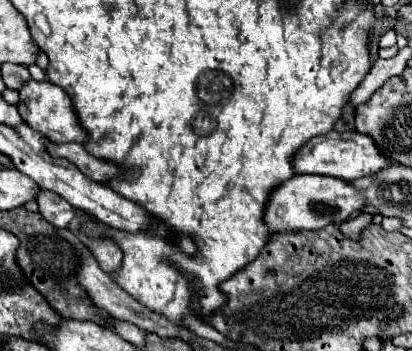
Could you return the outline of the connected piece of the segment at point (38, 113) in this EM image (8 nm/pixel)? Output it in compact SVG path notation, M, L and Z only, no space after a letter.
M30 80L28 84L24 84L24 88L20 90L20 102L17 104L17 108L20 115L32 128L36 128L38 132L42 132L44 136L48 136L52 142L60 144L60 142L78 142L78 144L84 144L88 140L88 134L86 130L82 128L76 112L74 112L74 106L72 106L72 100L68 98L68 94L52 84L52 82L36 82L36 80Z

